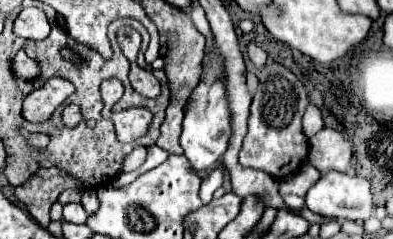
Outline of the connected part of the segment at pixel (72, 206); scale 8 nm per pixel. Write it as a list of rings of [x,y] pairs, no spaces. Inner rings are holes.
[[[66,203],[64,205],[64,219],[70,223],[84,223],[88,219],[88,213],[80,203]]]

